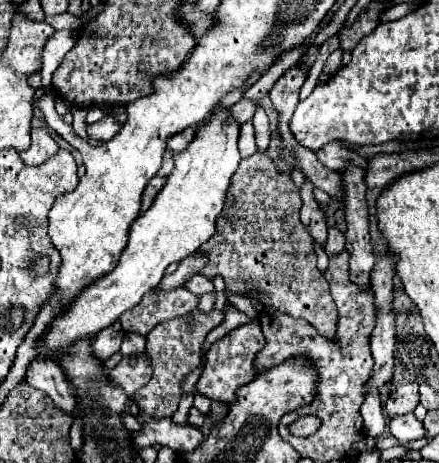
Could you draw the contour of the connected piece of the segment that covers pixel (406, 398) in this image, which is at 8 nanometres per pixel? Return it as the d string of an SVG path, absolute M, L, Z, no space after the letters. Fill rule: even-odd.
M408 383L404 387L398 387L394 391L390 391L390 399L386 401L386 413L390 417L394 415L404 415L414 411L414 407L418 405L418 385L416 383Z

